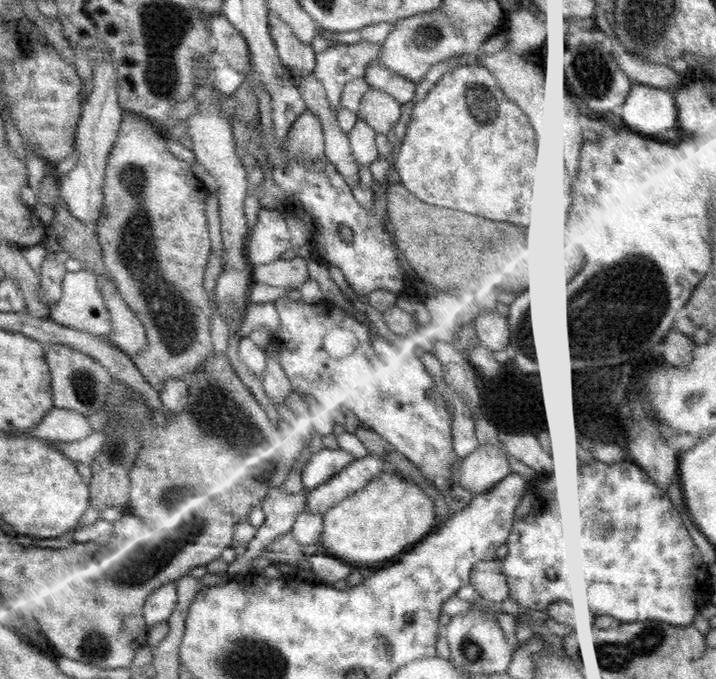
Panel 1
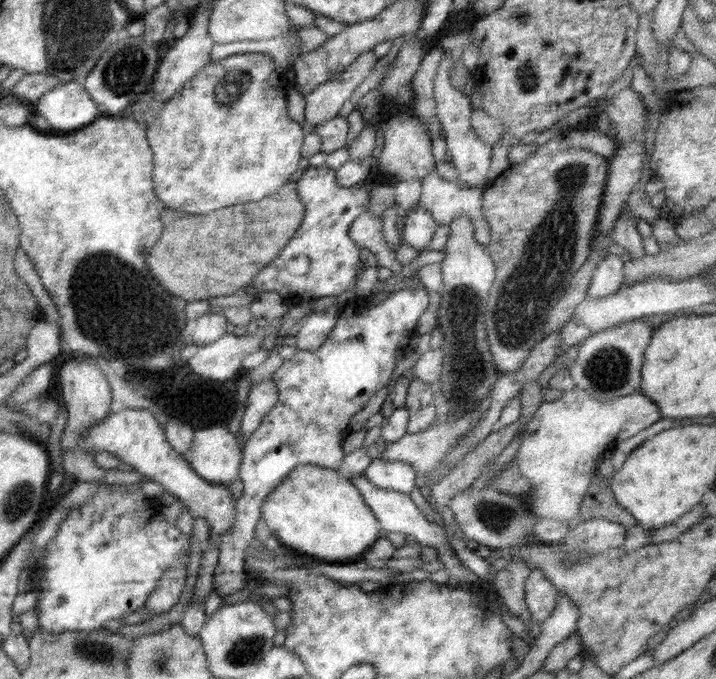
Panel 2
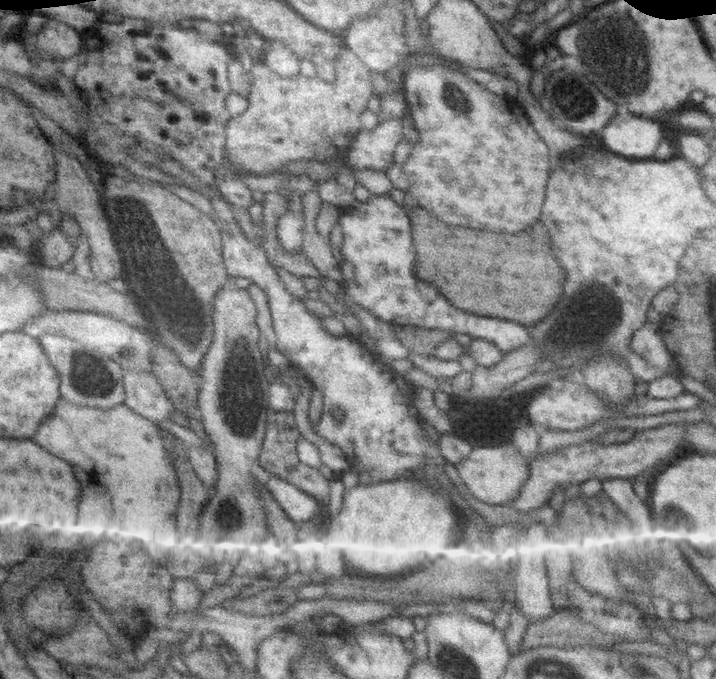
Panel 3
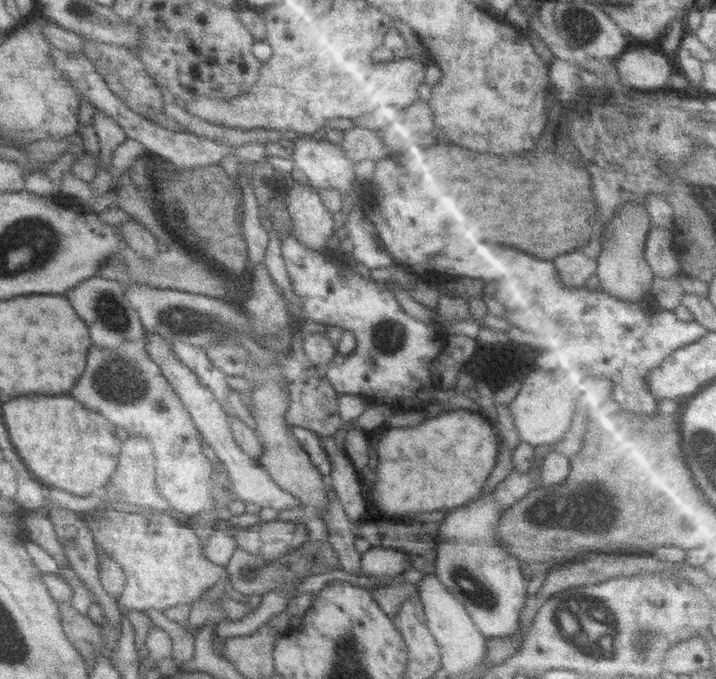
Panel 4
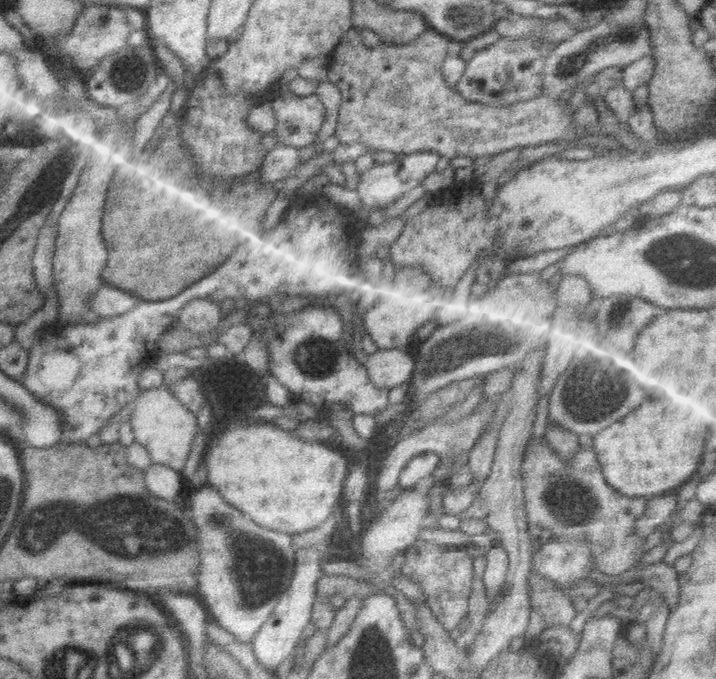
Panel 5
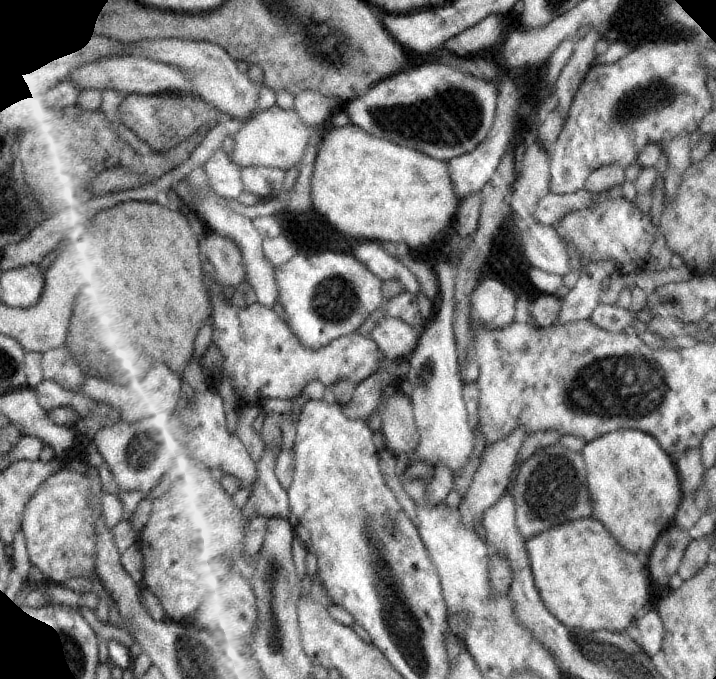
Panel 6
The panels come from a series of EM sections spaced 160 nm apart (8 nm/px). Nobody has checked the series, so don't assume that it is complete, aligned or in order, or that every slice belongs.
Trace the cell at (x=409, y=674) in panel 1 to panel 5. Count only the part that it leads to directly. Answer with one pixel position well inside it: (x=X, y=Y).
(x=276, y=639)

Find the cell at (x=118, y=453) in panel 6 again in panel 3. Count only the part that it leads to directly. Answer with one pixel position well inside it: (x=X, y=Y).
(x=375, y=149)

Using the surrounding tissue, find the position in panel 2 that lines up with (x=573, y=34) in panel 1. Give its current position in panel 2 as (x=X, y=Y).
(x=143, y=31)

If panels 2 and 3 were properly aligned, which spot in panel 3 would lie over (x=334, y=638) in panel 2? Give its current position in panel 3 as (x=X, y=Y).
(x=373, y=663)

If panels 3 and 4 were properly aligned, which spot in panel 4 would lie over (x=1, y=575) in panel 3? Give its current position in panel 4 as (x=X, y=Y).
(x=24, y=539)

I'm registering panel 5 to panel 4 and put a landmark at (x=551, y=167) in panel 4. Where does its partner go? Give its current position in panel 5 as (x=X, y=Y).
(x=151, y=206)

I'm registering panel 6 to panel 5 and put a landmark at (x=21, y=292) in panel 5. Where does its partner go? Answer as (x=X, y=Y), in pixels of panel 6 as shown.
(x=93, y=133)

